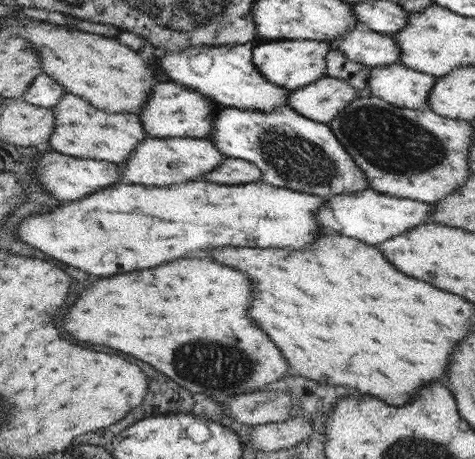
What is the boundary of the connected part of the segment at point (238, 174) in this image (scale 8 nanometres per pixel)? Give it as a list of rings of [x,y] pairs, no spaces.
[[[226,157],[226,161],[214,169],[211,173],[206,173],[204,181],[220,185],[242,185],[252,183],[262,179],[262,171],[259,167],[243,159]]]

